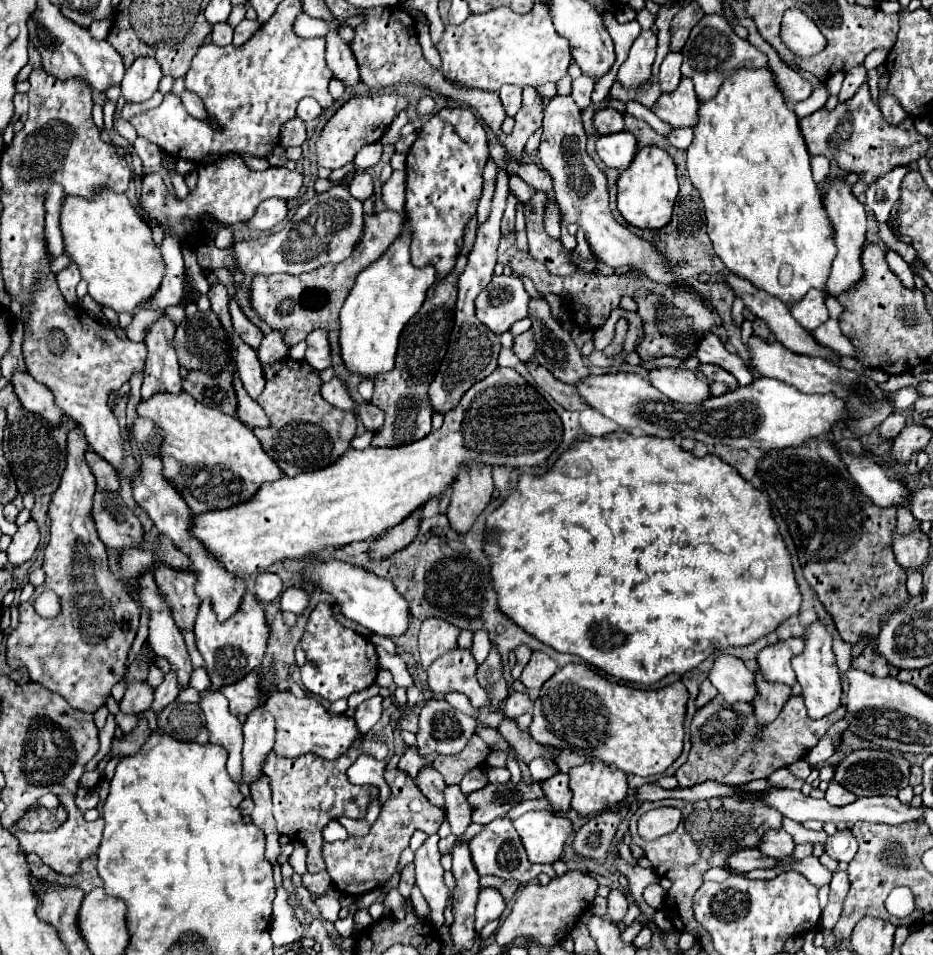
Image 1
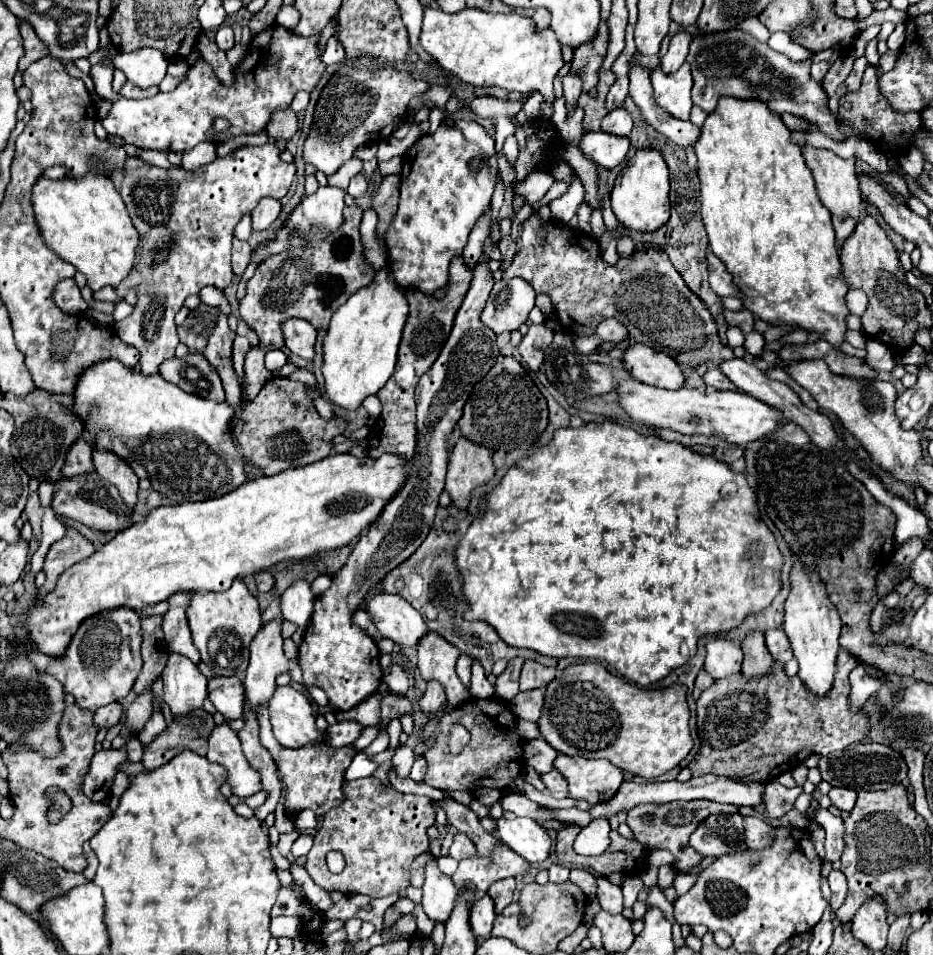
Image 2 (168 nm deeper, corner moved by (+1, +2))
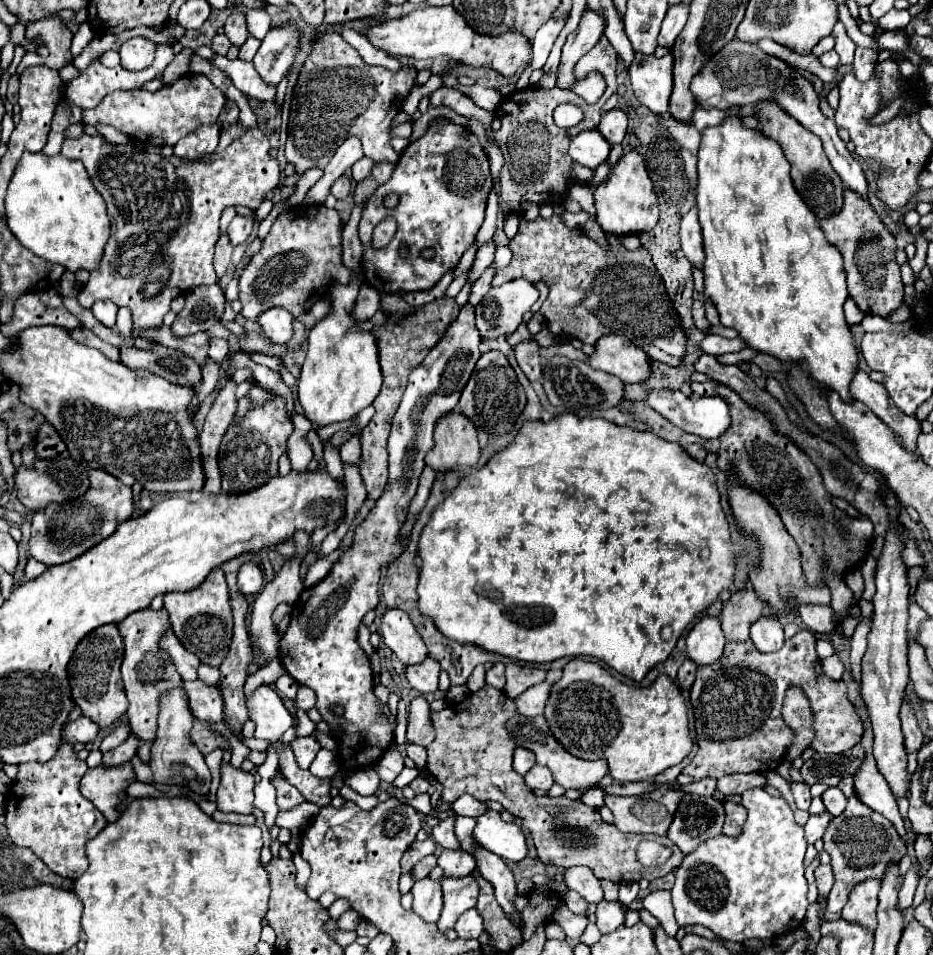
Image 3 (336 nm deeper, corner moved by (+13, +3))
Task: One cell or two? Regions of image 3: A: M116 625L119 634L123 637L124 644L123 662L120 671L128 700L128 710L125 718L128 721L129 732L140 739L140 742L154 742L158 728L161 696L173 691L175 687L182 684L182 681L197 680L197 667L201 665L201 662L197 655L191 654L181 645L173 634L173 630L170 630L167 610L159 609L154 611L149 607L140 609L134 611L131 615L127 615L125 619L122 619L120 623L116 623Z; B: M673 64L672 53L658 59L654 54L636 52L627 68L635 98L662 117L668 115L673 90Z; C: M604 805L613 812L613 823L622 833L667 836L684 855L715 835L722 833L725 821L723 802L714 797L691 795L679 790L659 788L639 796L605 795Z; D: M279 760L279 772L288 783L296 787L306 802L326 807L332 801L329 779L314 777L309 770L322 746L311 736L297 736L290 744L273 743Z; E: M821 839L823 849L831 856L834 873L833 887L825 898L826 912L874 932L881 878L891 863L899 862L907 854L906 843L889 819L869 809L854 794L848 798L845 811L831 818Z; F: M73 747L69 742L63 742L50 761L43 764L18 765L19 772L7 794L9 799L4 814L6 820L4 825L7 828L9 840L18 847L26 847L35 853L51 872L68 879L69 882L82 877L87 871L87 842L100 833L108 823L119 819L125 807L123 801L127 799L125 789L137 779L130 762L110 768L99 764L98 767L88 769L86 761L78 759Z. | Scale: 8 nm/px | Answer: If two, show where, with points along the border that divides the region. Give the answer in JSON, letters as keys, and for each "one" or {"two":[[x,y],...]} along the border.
{"A":{"two":[[170,630],[167,630],[159,639],[159,645],[174,664],[182,680]]},"B":"one","C":{"two":[[684,793],[672,814],[670,825],[666,831],[667,835]]},"D":{"two":[[290,744],[296,764],[307,770]]},"E":{"two":[[880,879],[867,877],[860,881],[848,894],[846,903],[839,911],[839,915]]},"F":{"two":[[88,769],[79,779],[80,792],[108,822]]}}

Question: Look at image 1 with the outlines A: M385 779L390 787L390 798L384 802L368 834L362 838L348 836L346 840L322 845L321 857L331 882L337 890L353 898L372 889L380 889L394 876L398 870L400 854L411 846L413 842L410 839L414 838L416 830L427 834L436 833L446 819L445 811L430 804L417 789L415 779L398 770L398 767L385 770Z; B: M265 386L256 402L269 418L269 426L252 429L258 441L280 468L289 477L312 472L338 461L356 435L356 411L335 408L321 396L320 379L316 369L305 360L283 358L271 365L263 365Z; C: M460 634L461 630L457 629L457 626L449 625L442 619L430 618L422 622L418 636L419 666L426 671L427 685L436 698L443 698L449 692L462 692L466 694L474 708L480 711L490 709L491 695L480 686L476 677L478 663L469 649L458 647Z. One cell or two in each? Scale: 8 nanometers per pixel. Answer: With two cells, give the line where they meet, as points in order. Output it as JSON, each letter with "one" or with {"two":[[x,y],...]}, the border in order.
{"A":"one","B":"one","C":{"two":[[457,647],[440,656],[426,671]]}}

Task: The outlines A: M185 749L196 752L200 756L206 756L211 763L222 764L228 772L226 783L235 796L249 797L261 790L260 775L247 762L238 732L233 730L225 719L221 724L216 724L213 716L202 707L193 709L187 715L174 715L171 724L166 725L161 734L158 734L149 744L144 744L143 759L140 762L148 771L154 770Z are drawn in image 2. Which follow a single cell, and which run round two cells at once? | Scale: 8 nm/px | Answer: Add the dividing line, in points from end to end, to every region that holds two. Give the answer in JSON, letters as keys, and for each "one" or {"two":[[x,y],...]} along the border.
{"A":{"two":[[216,724],[207,739],[206,755]]}}

